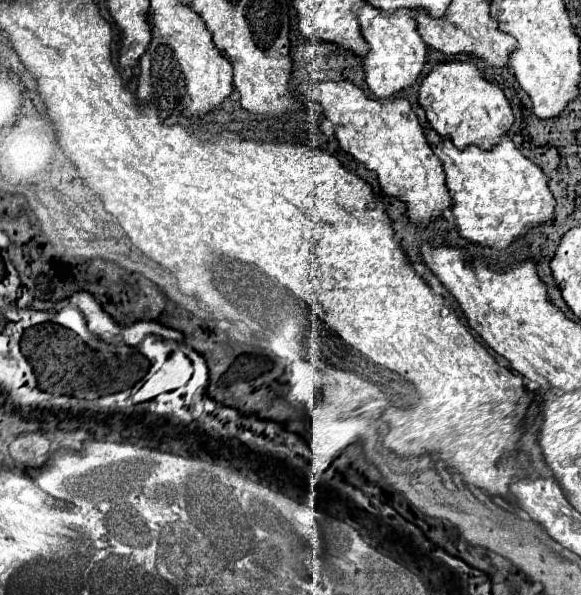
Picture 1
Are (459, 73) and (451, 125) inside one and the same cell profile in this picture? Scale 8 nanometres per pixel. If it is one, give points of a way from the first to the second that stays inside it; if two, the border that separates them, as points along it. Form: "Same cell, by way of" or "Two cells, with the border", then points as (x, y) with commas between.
Same cell, by way of (459, 91), (449, 102)

